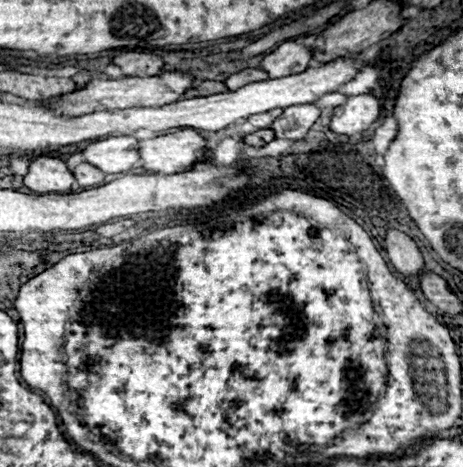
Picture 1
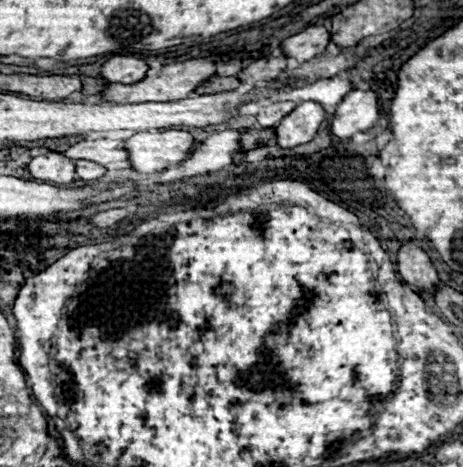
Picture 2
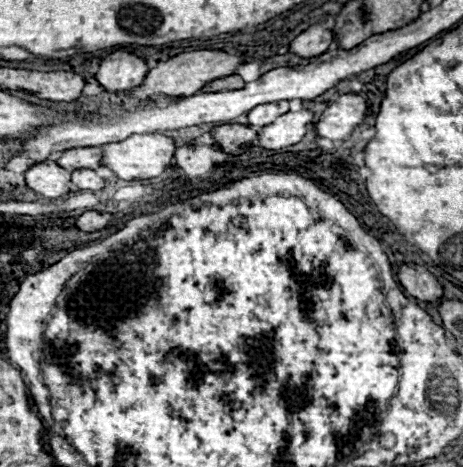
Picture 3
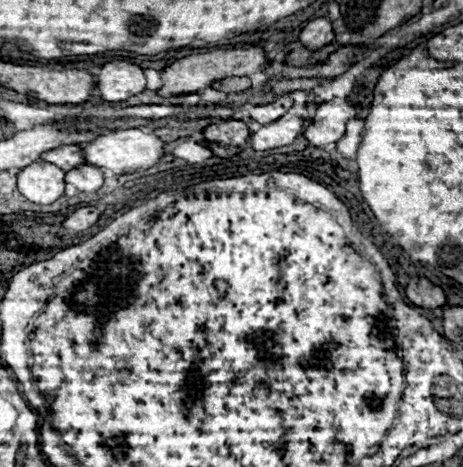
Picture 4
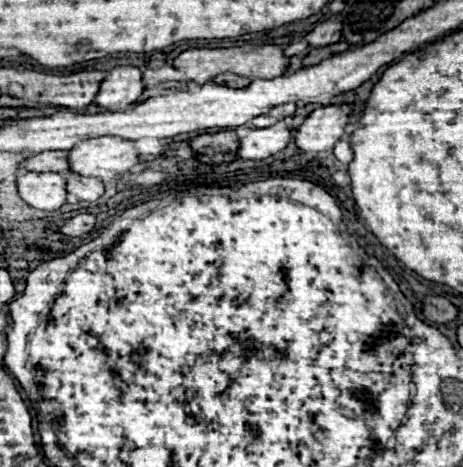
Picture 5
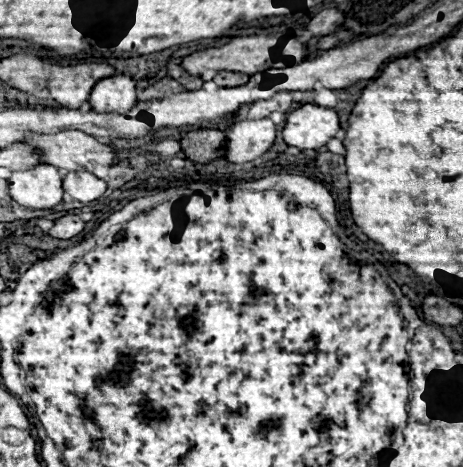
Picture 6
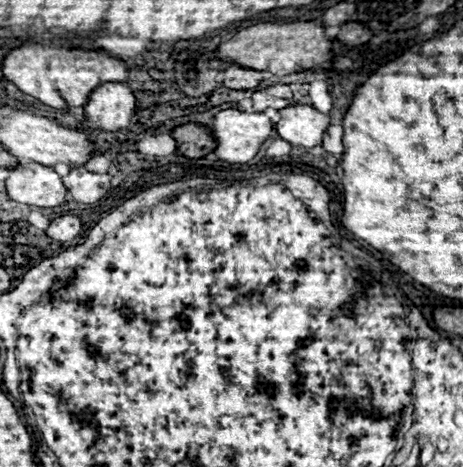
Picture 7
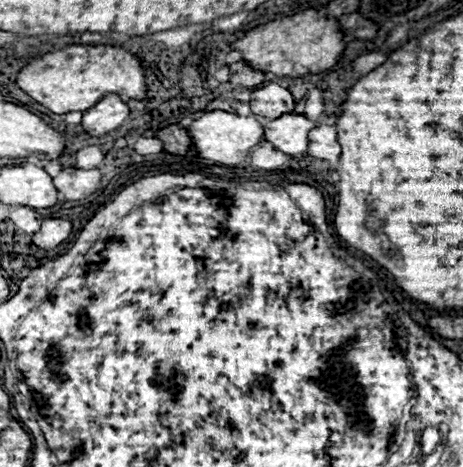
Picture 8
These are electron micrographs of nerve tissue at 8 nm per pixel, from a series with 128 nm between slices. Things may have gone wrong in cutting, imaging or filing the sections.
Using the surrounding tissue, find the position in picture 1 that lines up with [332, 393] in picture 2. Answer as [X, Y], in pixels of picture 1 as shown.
[330, 394]

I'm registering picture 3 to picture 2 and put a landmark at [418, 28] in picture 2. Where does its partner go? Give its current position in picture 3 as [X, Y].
[416, 32]

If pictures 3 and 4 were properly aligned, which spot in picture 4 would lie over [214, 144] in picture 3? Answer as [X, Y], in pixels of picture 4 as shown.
[217, 140]

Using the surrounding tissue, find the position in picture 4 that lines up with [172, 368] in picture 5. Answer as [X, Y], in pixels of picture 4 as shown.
[175, 374]

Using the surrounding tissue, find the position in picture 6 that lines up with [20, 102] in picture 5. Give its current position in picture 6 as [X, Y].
[19, 95]

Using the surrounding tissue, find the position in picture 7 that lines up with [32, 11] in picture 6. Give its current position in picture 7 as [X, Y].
[27, 8]

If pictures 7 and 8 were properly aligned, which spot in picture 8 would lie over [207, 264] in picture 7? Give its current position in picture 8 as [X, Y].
[212, 258]

